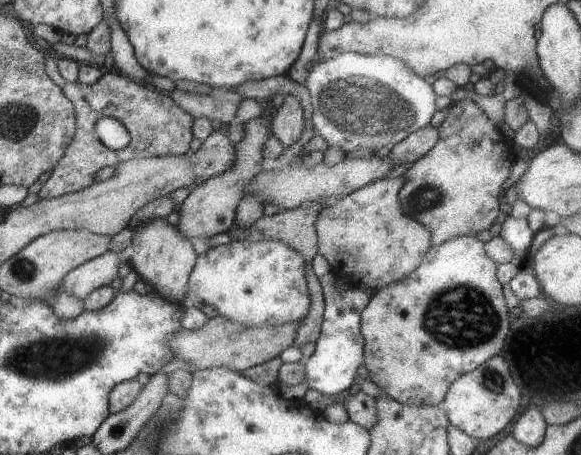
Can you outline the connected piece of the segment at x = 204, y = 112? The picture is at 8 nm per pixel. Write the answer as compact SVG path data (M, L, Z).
M173 89L170 95L195 119L207 117L207 119L219 121L223 125L231 124L244 99L241 93L228 89L222 89L209 95L197 95L197 93Z

